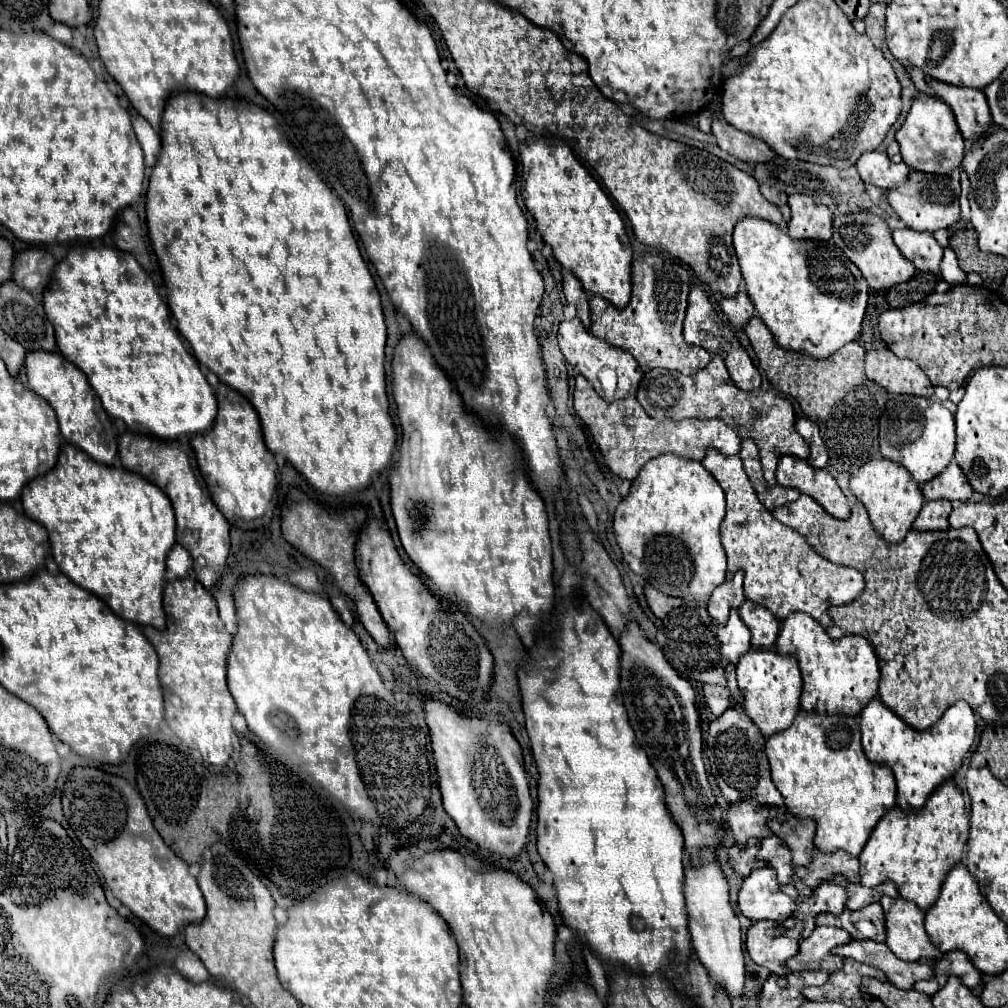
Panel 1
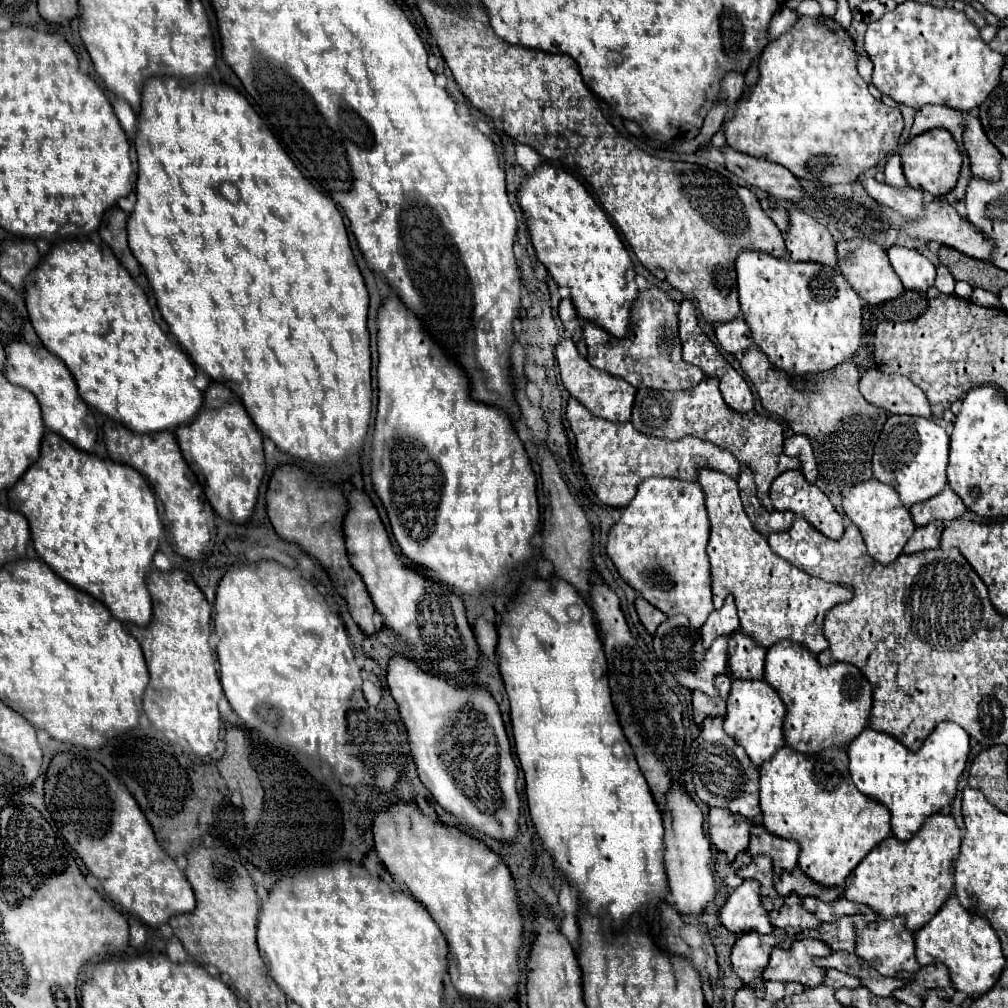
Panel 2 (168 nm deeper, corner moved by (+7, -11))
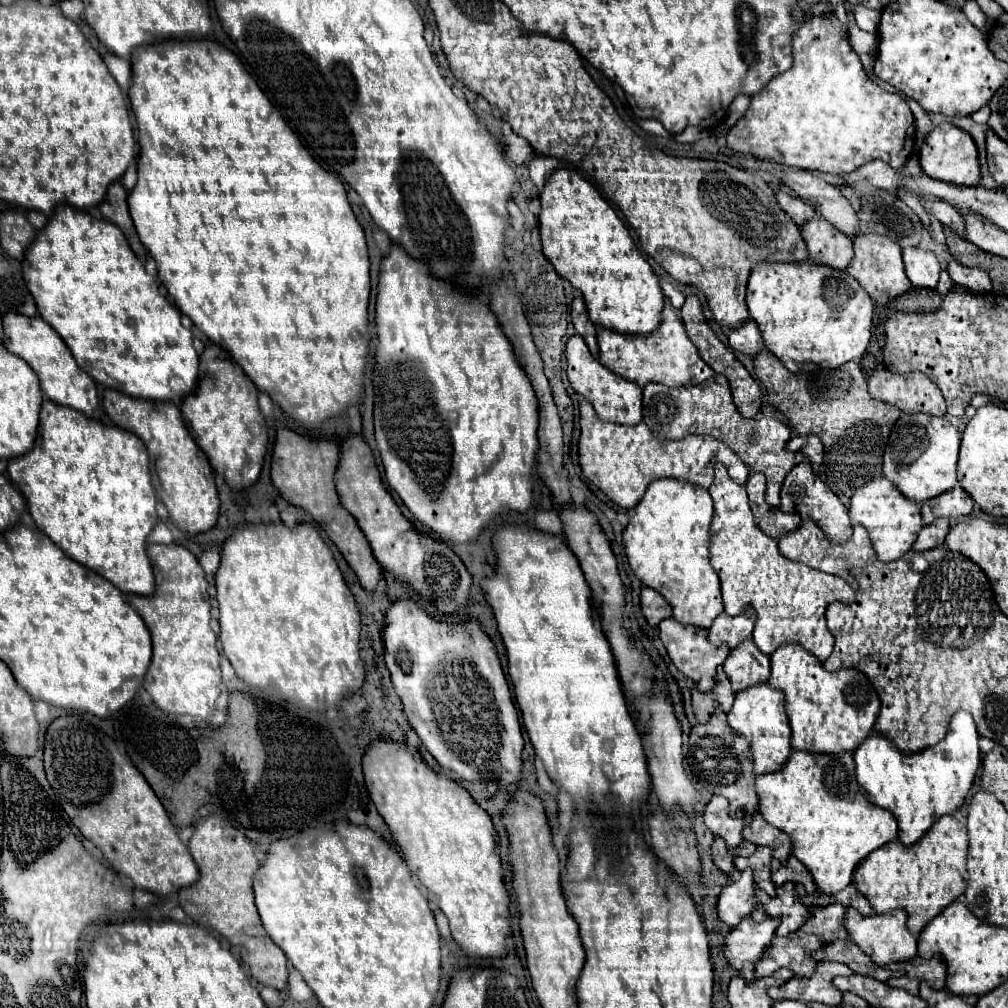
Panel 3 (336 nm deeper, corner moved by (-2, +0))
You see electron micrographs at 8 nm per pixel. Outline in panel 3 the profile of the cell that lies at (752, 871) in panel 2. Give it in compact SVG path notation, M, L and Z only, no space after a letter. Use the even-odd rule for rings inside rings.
M757 847L757 851L751 857L735 857L735 867L739 871L751 867L755 873L755 885L763 889L769 897L775 895L775 883L771 881L771 859L773 851L769 847Z

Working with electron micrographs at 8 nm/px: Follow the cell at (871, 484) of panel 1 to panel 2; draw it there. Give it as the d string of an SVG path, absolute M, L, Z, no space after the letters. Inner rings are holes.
M868 480L862 482L858 486L854 486L842 502L842 510L844 514L850 518L852 524L856 524L856 528L860 530L864 544L868 548L868 554L880 562L880 564L892 564L904 550L904 544L908 542L908 538L912 536L912 532L916 530L908 508L902 506L896 490L888 484L882 484L878 480Z

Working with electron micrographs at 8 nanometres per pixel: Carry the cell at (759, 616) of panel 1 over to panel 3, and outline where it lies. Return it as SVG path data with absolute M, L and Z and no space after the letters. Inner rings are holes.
M751 639L731 649L727 661L723 663L723 669L733 685L733 691L741 691L755 683L767 681L769 667L771 667L769 655L759 651Z

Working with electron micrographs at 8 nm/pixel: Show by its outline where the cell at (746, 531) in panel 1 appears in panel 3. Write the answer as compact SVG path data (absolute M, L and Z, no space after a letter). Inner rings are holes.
M719 461L715 463L715 481L709 487L709 493L711 493L713 505L715 505L715 515L713 515L713 521L711 521L711 565L721 579L725 611L729 615L737 615L737 613L745 611L747 607L755 609L757 619L755 619L755 629L753 629L753 641L763 653L771 655L781 643L799 643L823 663L833 651L833 633L827 629L825 609L833 601L851 603L855 599L853 587L841 577L811 569L807 565L795 563L795 561L787 559L785 555L781 555L779 549L777 549L777 541L767 537L755 525L745 487L735 483L729 477L725 465L719 463Z

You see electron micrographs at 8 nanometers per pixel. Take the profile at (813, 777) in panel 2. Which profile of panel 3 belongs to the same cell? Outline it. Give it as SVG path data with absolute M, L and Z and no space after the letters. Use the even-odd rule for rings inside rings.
M793 749L783 769L767 775L759 775L755 785L759 795L759 813L767 819L767 823L785 831L791 837L793 855L803 865L807 865L817 887L827 895L833 895L851 883L853 871L861 859L865 859L871 851L883 847L885 843L897 839L897 831L899 831L897 819L889 815L887 809L877 807L865 799L865 795L861 793L855 781L855 761L849 751L809 753L809 751Z

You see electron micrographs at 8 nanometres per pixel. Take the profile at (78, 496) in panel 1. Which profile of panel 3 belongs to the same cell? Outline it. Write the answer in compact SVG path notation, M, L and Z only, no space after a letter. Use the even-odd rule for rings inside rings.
M45 401L35 447L29 453L9 461L7 473L13 485L23 493L35 525L53 543L57 543L67 557L109 579L127 595L153 595L155 579L151 561L147 557L147 537L159 523L159 515L157 495L151 483L149 455L141 439L123 429L87 419L69 407Z

